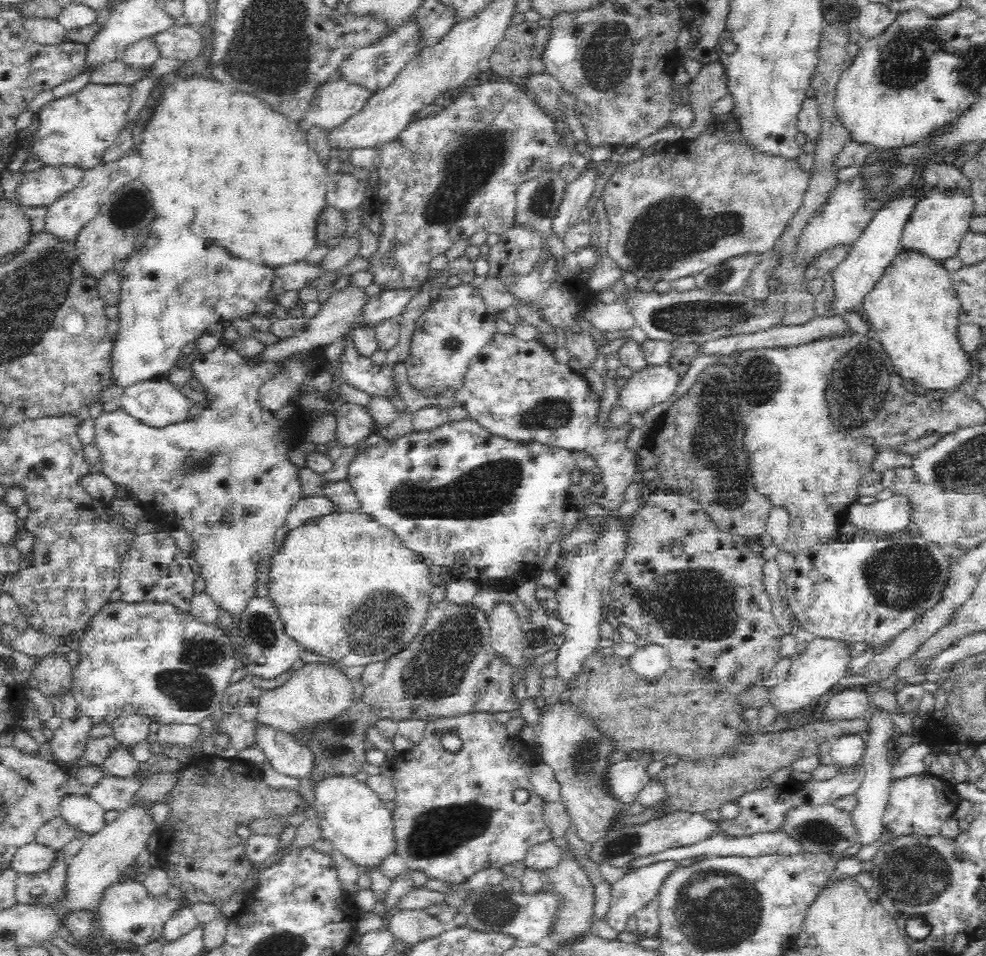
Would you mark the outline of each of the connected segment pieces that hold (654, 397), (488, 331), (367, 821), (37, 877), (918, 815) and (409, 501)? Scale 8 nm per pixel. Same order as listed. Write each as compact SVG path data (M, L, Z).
M668 363L661 366L649 365L628 378L628 382L619 390L615 406L631 414L645 416L647 410L671 398L682 378L681 373Z
M460 283L456 287L451 288L441 288L438 292L438 298L434 299L430 303L428 310L425 310L416 320L415 329L413 331L413 338L411 341L411 346L409 350L409 355L405 359L405 364L408 373L408 382L412 385L412 388L422 394L425 397L437 397L442 396L442 394L459 392L464 387L464 380L467 371L469 370L469 365L471 364L473 356L476 356L490 340L496 335L498 327L496 326L496 312L492 308L488 308L488 305L484 302L482 295L480 294L479 288L474 288L470 283Z
M334 776L328 780L322 780L316 783L312 804L316 809L318 822L320 822L321 837L330 840L334 851L340 852L350 862L354 862L359 869L380 867L387 856L396 852L391 810L385 807L385 802L380 800L380 797L372 792L364 781L350 776Z
M58 853L48 870L18 875L16 900L22 905L54 906L67 898L69 858Z
M930 770L894 779L888 789L888 802L883 812L883 832L889 832L894 837L913 835L916 837L931 837L940 835L940 827L950 817L953 817L961 798L956 794L955 786L943 778L932 775Z
M467 417L434 430L384 439L362 450L352 460L346 480L360 501L361 513L391 530L408 550L421 556L423 564L448 566L451 578L513 592L513 578L526 578L532 568L536 570L561 534L567 488L575 467L574 454L566 450L495 436Z

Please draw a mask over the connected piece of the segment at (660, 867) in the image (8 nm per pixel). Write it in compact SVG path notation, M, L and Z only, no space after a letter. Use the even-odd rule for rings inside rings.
M665 861L634 872L627 870L625 876L611 886L612 901L606 915L608 926L618 934L627 931L628 918L658 898L664 880L676 868L679 867L675 861Z

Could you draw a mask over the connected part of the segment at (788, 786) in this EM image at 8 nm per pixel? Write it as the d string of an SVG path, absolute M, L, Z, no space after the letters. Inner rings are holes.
M860 764L849 767L847 770L840 770L828 780L812 780L800 782L790 778L787 783L776 785L770 783L763 789L756 789L750 792L744 792L736 801L739 806L738 814L730 820L720 820L720 827L723 828L721 834L730 836L749 835L761 832L778 832L785 817L785 812L791 806L798 806L806 803L826 804L841 796L853 794L853 792L862 784L865 777L865 768Z

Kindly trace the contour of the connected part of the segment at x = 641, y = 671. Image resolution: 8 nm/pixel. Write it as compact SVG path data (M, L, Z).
M659 644L638 647L630 657L632 670L644 680L654 680L670 668L668 651Z

